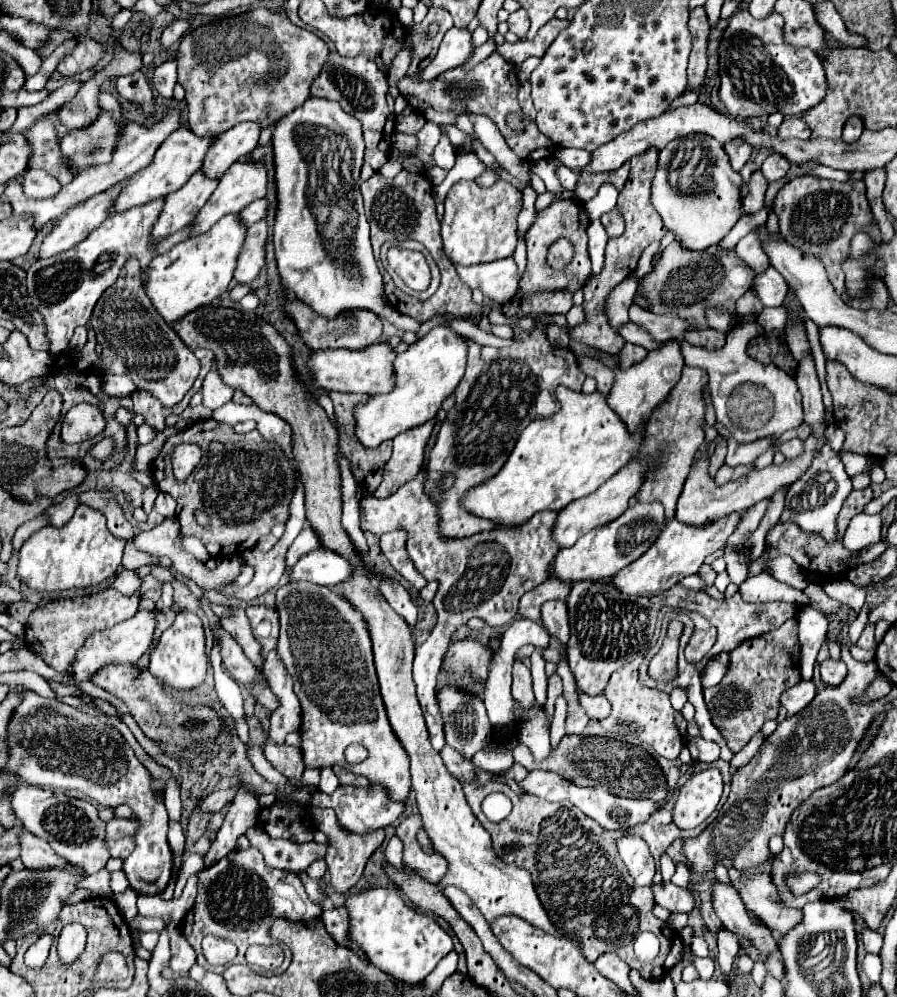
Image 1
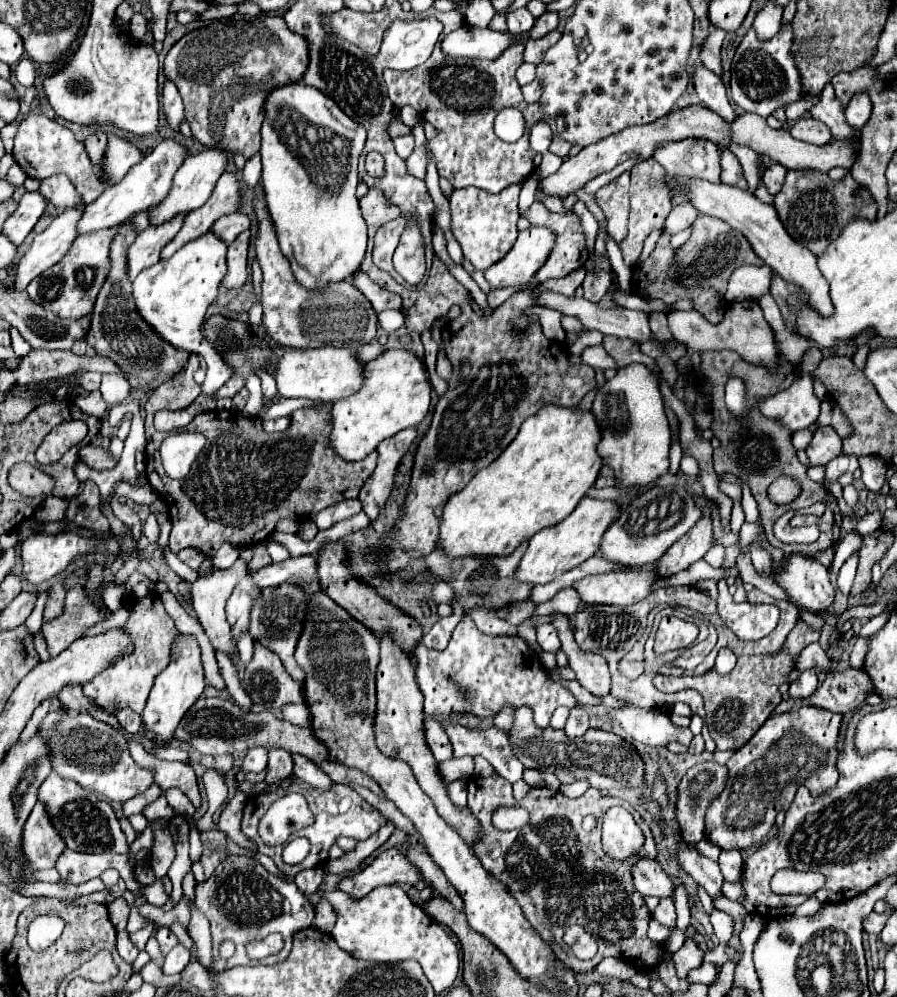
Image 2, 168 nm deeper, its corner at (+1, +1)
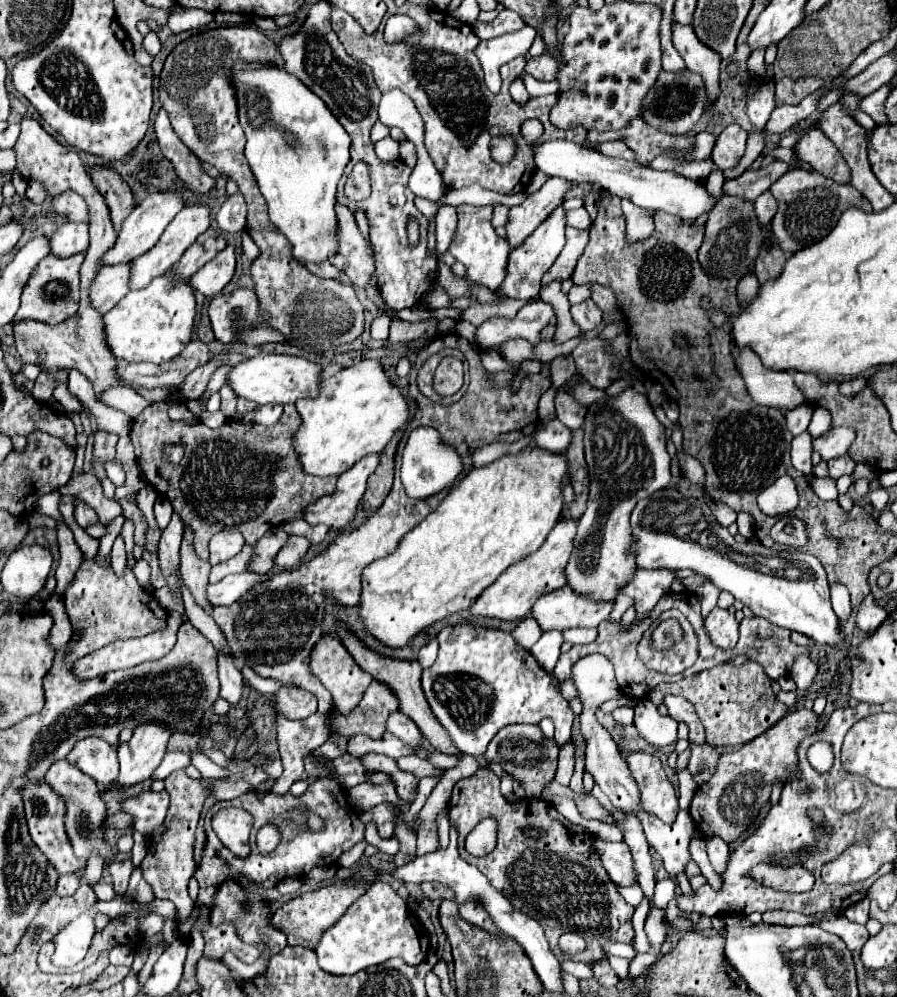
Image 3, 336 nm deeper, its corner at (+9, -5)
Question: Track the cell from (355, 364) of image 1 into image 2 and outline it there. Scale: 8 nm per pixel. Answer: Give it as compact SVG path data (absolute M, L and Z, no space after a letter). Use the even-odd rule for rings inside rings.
M319 347L319 349L289 349L277 361L273 369L273 377L277 381L277 389L281 397L297 399L307 397L313 401L333 401L345 399L361 387L361 363L353 355L353 351L345 347Z

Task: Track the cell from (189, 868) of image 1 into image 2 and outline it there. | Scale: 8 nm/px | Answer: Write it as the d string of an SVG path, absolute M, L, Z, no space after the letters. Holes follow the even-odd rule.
M179 943L177 947L173 947L169 951L169 955L165 957L165 963L163 963L163 975L175 975L175 973L181 973L189 963L189 951Z

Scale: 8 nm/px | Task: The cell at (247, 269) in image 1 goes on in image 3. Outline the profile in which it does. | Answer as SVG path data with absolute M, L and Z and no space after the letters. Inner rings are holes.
M227 245L209 265L203 265L193 277L191 285L205 297L217 297L221 289L233 279L235 273L235 247Z

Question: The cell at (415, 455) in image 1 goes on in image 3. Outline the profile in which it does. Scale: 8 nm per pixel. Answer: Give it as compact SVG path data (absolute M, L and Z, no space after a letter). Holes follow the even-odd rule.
M381 453L365 455L357 465L353 465L353 469L345 471L331 497L321 497L305 509L305 521L311 525L323 523L333 531L343 531L355 519L357 505L367 491L367 479L377 469L379 459Z

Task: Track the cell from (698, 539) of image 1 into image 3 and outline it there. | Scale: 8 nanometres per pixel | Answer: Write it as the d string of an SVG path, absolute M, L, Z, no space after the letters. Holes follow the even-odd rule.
M569 585L555 589L541 597L531 615L537 619L543 631L573 629L573 627L597 627L613 611L609 601L589 601L589 597L577 597Z

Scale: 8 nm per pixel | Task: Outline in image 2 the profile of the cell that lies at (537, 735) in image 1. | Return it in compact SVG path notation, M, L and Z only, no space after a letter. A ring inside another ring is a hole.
M463 617L459 625L453 631L453 637L447 645L445 651L433 651L427 649L423 643L417 647L417 683L419 689L425 697L425 713L427 715L441 715L441 717L451 717L453 713L469 713L481 719L487 719L494 716L502 705L511 705L513 708L519 708L526 705L533 709L533 719L537 727L549 727L551 713L559 706L575 707L577 699L575 695L565 689L563 685L555 683L547 669L543 667L541 659L535 657L537 653L519 637L519 635L501 635L501 637L491 637L479 631L473 623L471 617Z

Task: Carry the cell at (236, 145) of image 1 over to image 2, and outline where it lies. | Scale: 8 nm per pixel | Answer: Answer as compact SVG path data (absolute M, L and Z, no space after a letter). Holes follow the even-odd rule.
M207 149L197 155L189 155L183 161L183 165L177 169L177 173L173 177L173 187L169 189L167 197L149 209L149 225L153 225L153 227L163 225L163 223L171 221L175 215L189 213L197 207L201 207L209 199L217 179L223 175L225 163L227 163L227 153L219 151L219 149Z

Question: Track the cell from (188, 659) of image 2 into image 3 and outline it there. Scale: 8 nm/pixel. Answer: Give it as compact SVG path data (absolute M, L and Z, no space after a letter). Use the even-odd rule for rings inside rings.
M161 721L137 725L137 729L133 729L133 737L119 745L119 785L135 785L149 779L167 751L169 737L171 729L161 725Z

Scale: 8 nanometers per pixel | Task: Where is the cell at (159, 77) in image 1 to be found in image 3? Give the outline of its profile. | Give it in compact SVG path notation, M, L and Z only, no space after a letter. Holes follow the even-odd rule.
M159 109L157 119L155 119L155 135L159 141L159 147L163 151L163 155L173 163L177 175L195 191L205 193L213 187L213 179L201 169L197 155L193 155L183 143L181 139L173 133L169 117L165 113L165 109Z

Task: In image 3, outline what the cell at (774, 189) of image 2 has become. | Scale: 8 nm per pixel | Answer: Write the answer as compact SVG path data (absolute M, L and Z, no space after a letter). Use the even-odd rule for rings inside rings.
M765 191L761 193L761 197L757 197L757 201L753 201L753 207L755 207L757 219L761 221L761 225L767 227L777 211L777 201L771 197L771 191Z

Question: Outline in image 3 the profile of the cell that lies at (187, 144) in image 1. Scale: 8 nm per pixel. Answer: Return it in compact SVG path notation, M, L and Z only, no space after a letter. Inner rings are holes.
M63 223L51 237L51 253L57 257L71 257L89 247L89 231L85 223Z

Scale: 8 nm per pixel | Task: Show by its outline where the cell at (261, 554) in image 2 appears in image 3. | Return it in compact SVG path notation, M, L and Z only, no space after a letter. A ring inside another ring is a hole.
M293 537L279 551L274 563L277 567L282 567L283 569L297 567L301 563L301 559L305 557L307 549L309 549L309 541L305 537Z

